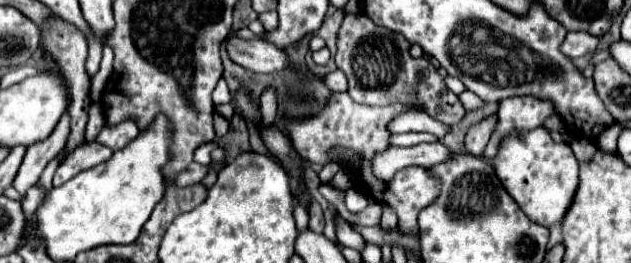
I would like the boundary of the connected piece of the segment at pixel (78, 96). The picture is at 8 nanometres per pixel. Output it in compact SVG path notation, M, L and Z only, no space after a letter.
M61 17L49 21L45 25L43 31L43 49L47 53L53 55L53 59L59 63L61 71L63 71L63 77L67 81L67 87L69 87L69 95L71 95L71 101L69 101L69 107L67 107L67 113L71 117L71 135L69 135L69 141L67 141L67 153L73 151L79 143L83 143L85 139L85 125L87 125L87 119L89 119L89 105L91 105L91 97L89 97L89 89L91 89L91 77L85 69L85 59L87 59L87 41L85 41L85 35L71 23L63 21Z

